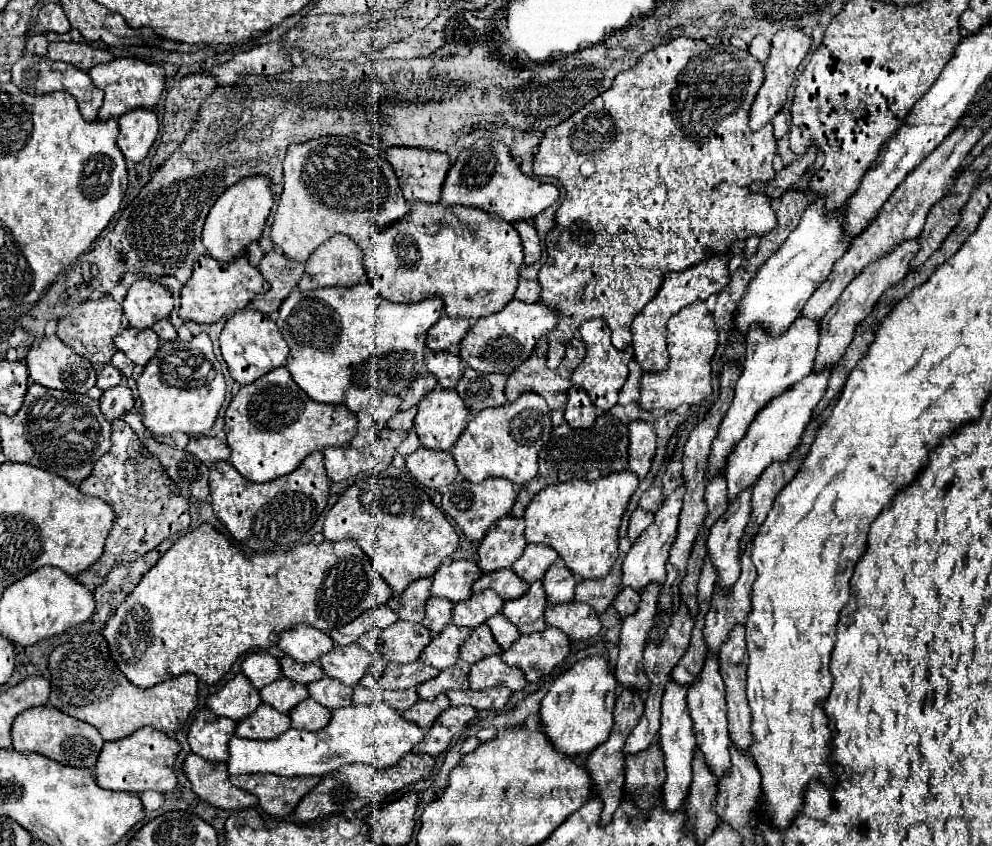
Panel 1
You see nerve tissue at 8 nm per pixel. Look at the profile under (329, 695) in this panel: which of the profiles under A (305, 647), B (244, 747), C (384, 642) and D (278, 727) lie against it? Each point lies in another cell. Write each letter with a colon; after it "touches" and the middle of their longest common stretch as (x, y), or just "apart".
A: apart
B: touches (340, 707)
C: apart
D: apart

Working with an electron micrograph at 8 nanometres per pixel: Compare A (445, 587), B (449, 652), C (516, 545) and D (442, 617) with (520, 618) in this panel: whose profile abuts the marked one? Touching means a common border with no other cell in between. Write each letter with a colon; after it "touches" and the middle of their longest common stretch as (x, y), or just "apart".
A: apart
B: apart
C: apart
D: apart

